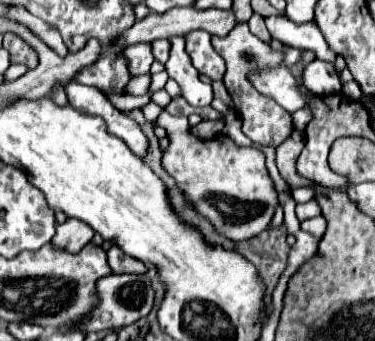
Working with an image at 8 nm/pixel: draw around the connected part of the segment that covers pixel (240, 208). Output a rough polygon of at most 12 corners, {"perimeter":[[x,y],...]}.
{"perimeter":[[158,116],[162,168],[234,242],[268,228],[276,186],[258,148]]}

